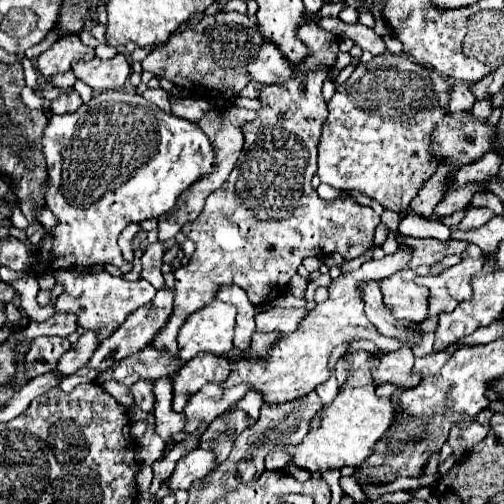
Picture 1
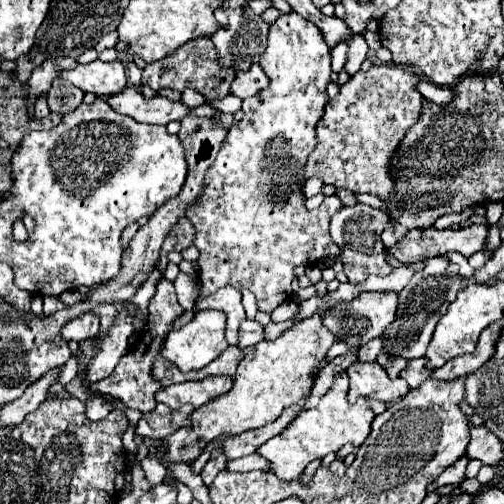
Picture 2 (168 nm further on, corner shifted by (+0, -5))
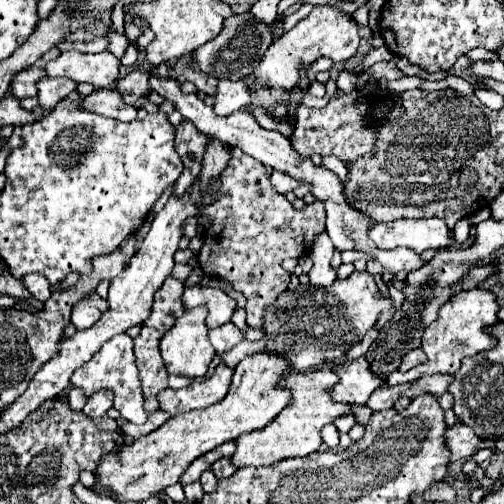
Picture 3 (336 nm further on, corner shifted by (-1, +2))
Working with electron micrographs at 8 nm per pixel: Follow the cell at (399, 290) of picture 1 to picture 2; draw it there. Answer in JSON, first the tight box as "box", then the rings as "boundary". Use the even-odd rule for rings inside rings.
{"box":[323,291,397,349],"boundary":[[[363,291],[351,301],[341,301],[333,309],[323,313],[323,327],[327,327],[331,333],[335,333],[335,339],[345,343],[351,349],[361,349],[369,339],[381,337],[385,327],[393,323],[397,311],[397,293],[385,291]]]}

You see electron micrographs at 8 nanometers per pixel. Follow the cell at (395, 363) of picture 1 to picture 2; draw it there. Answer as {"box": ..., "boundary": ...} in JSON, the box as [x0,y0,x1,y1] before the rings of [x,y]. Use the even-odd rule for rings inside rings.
{"box":[347,363,409,405],"boundary":[[[355,363],[347,369],[347,375],[351,379],[347,395],[349,403],[355,403],[357,397],[365,397],[391,405],[397,403],[409,391],[405,379],[389,379],[387,371],[379,363]]]}

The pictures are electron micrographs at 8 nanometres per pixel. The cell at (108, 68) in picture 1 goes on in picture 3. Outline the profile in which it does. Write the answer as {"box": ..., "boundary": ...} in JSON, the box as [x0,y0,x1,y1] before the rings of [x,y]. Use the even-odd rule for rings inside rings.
{"box":[46,50,120,90],"boundary":[[[108,50],[100,54],[62,52],[56,60],[46,64],[48,76],[66,76],[76,82],[90,82],[96,90],[116,88],[120,78],[120,60]]]}

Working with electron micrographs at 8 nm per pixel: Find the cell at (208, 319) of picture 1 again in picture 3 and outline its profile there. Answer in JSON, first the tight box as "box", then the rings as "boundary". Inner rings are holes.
{"box":[160,306,216,378],"boundary":[[[204,306],[186,310],[184,316],[180,316],[176,320],[176,324],[160,340],[160,352],[162,352],[162,358],[164,358],[166,370],[170,374],[184,374],[184,376],[192,376],[192,378],[206,374],[208,364],[212,362],[212,358],[216,354],[216,350],[212,348],[210,338],[208,338],[206,316],[208,316],[208,308],[204,308]]]}

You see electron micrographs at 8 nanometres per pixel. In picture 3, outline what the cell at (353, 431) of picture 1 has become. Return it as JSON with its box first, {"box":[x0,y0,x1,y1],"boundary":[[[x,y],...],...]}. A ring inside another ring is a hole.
{"box":[232,366,352,468],"boundary":[[[324,366],[316,368],[312,372],[298,372],[298,374],[292,372],[292,376],[284,378],[280,382],[280,386],[288,388],[292,392],[292,402],[288,404],[288,408],[284,408],[284,412],[280,412],[280,416],[276,416],[276,420],[272,420],[272,424],[268,424],[268,428],[238,436],[238,440],[236,440],[238,448],[232,456],[232,462],[238,468],[272,466],[280,460],[302,458],[302,456],[316,452],[322,444],[320,430],[326,424],[334,424],[336,418],[340,418],[344,414],[352,414],[350,404],[336,402],[330,396],[330,388],[334,388],[338,382],[340,382],[340,378],[336,376],[336,372],[332,368],[324,368]]]}

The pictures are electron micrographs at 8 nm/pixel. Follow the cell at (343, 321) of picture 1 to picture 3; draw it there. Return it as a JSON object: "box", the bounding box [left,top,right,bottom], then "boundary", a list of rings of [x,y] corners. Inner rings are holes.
{"box":[96,352,292,502],"boundary":[[[258,352],[246,356],[234,368],[234,380],[224,400],[202,410],[176,414],[158,430],[134,440],[130,446],[120,446],[118,454],[112,452],[104,456],[100,468],[96,470],[96,492],[102,496],[112,492],[116,494],[116,502],[140,502],[152,494],[162,492],[166,486],[176,484],[198,456],[228,440],[236,440],[244,432],[260,430],[270,424],[292,400],[292,394],[278,386],[280,380],[286,378],[292,370],[292,364],[276,352]]]}

